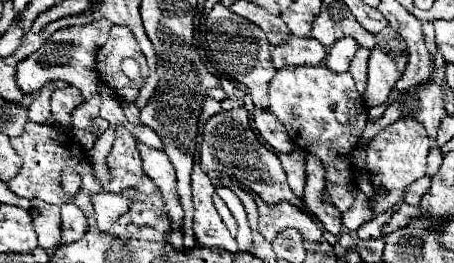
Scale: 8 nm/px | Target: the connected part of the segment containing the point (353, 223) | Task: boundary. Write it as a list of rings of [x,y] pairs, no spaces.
[[[356,190],[356,200],[354,200],[354,206],[352,210],[348,210],[344,216],[342,216],[342,222],[344,222],[344,228],[350,230],[350,232],[356,232],[362,224],[370,222],[374,218],[372,210],[370,210],[370,204],[368,204],[368,198],[358,190]]]

